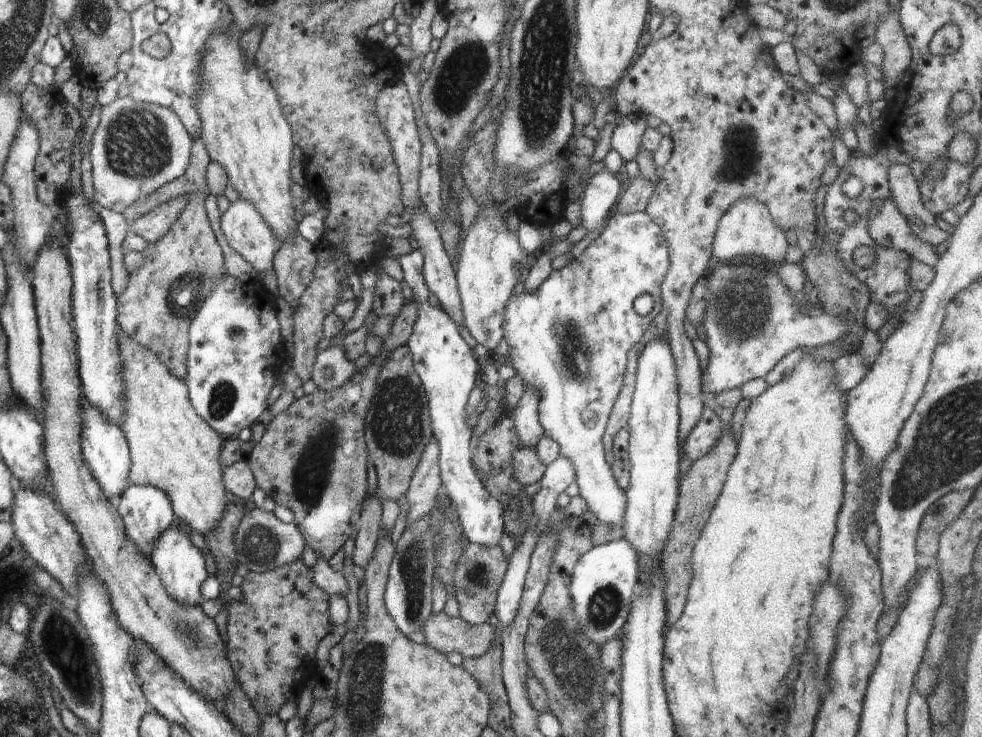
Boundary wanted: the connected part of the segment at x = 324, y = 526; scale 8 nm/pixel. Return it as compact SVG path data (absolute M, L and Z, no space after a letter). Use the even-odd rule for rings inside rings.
M411 300L399 310L390 331L382 334L380 354L373 358L368 366L356 370L350 376L350 380L337 389L326 392L316 388L313 393L294 400L284 412L274 416L270 421L264 436L258 441L247 460L256 478L257 487L264 490L276 504L282 504L292 510L293 522L302 533L305 543L326 561L330 560L353 534L352 524L360 519L362 504L368 490L366 468L370 463L364 434L365 416L374 398L377 378L384 360L392 350L407 344L416 318L418 308L416 302Z

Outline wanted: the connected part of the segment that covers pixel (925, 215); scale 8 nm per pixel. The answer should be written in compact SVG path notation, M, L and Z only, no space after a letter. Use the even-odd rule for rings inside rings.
M892 164L888 168L888 184L892 190L891 197L908 224L910 222L918 226L935 224L935 215L923 205L918 180L914 178L909 166Z

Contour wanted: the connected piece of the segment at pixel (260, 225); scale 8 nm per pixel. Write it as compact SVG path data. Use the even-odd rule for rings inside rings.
M240 197L234 202L230 202L228 210L221 215L220 219L220 227L230 247L240 254L246 262L250 262L258 275L272 272L273 259L270 257L270 252L273 252L272 248L276 248L272 245L274 236L270 226L264 222L262 214L256 210L256 206Z

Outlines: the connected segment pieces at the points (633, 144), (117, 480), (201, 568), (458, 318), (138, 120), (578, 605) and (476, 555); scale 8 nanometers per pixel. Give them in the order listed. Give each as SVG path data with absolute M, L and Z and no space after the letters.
M645 116L621 117L616 124L611 137L611 148L620 154L624 163L636 158L646 129Z
M85 397L81 399L80 406L82 406L82 458L85 461L85 465L89 467L96 477L98 484L101 485L105 495L116 502L130 484L129 443L121 427L118 427L114 422L110 422L102 414L102 410L90 406Z
M173 523L166 530L161 530L160 538L154 544L154 550L150 552L149 559L163 584L166 592L172 596L176 602L197 606L202 604L202 592L200 586L208 578L206 573L206 560L198 549L190 541L188 530L178 523Z
M422 205L412 210L412 218L408 224L411 227L411 234L418 243L418 249L423 256L423 276L427 287L431 293L434 293L441 304L443 311L450 316L456 326L464 326L464 316L460 310L460 295L458 294L457 280L455 270L452 268L451 260L446 254L442 238L438 232L436 223L430 218L426 206Z
M127 95L124 98L116 97L110 104L102 106L100 116L100 123L91 135L90 144L94 203L98 207L123 213L138 199L152 195L158 188L186 172L194 138L188 134L180 117L171 108L132 100Z
M618 535L608 544L592 547L574 566L568 590L574 604L574 614L582 634L599 647L616 638L630 610L638 583L638 554L626 538Z
M469 543L464 548L460 560L456 562L453 582L453 586L456 588L454 597L456 597L460 609L459 617L464 622L479 625L488 621L494 612L498 588L502 584L506 570L507 561L500 544L484 547L478 546L476 543Z

